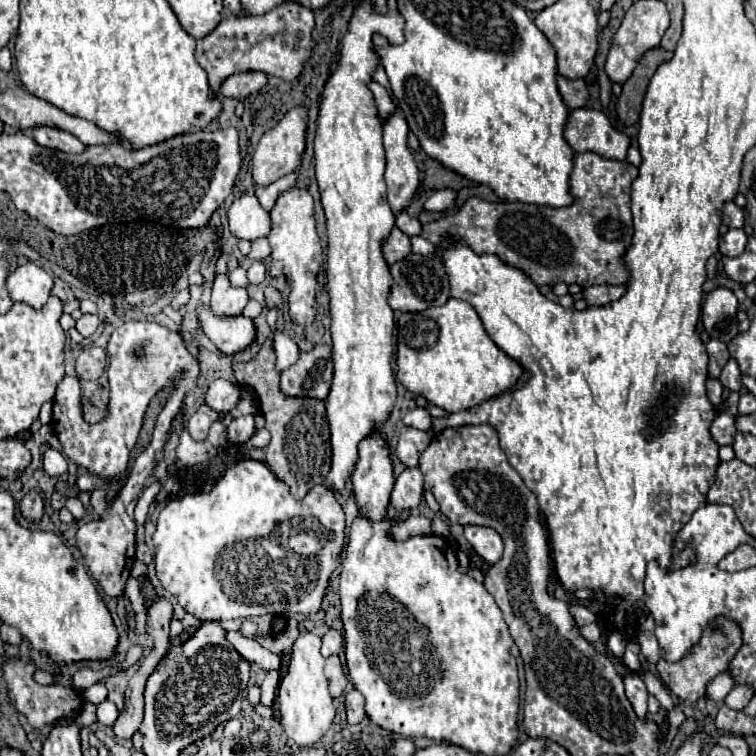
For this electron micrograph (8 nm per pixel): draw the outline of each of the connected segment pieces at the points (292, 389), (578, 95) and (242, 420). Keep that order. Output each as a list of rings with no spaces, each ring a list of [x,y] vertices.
[[[314,346],[310,352],[302,352],[298,362],[280,374],[280,388],[286,396],[306,396],[324,400],[332,384],[332,350],[328,346]]]
[[[558,74],[556,80],[558,80],[558,88],[560,88],[560,94],[562,94],[562,100],[570,110],[586,106],[588,88],[586,88],[584,80],[580,80],[580,78],[578,80],[566,80],[562,74]]]
[[[248,414],[248,416],[240,416],[236,420],[232,420],[232,424],[228,426],[228,440],[230,442],[244,442],[248,440],[252,434],[254,434],[254,416]]]

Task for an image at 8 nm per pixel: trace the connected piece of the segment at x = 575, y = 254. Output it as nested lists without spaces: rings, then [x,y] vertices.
[[[584,152],[584,154],[576,154],[574,156],[574,170],[570,174],[570,188],[572,188],[572,196],[576,198],[572,206],[566,206],[566,208],[550,208],[550,206],[532,206],[532,204],[496,204],[496,202],[486,202],[486,200],[480,200],[480,198],[470,198],[468,202],[464,202],[456,212],[448,212],[444,214],[440,220],[434,220],[430,222],[428,226],[422,226],[422,238],[426,238],[428,242],[432,244],[438,244],[442,242],[442,236],[444,234],[452,234],[454,238],[460,238],[464,240],[474,252],[478,254],[498,254],[504,262],[512,264],[512,266],[518,266],[522,268],[538,286],[542,284],[556,284],[556,282],[566,282],[566,284],[578,284],[582,288],[588,288],[588,286],[598,286],[598,284],[626,284],[626,280],[630,280],[630,274],[626,272],[626,264],[622,264],[622,252],[626,252],[626,248],[630,246],[630,240],[632,240],[632,234],[634,234],[634,228],[632,228],[632,214],[630,214],[630,184],[632,180],[638,176],[638,168],[632,166],[630,162],[618,162],[618,160],[604,160],[602,156],[594,154],[594,152]]]

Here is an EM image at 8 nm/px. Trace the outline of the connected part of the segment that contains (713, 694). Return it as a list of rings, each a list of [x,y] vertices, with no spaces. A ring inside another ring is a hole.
[[[726,672],[726,674],[718,674],[714,680],[710,680],[710,684],[706,686],[706,698],[710,700],[716,700],[716,702],[724,702],[726,694],[732,690],[734,686],[734,680],[732,676]]]

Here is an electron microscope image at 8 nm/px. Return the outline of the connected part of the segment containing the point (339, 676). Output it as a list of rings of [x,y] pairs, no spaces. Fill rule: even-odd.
[[[332,654],[332,656],[326,658],[326,676],[328,676],[328,682],[330,682],[330,694],[334,698],[338,698],[344,692],[348,680],[344,676],[342,664],[340,664],[340,660],[338,660],[336,654]]]

